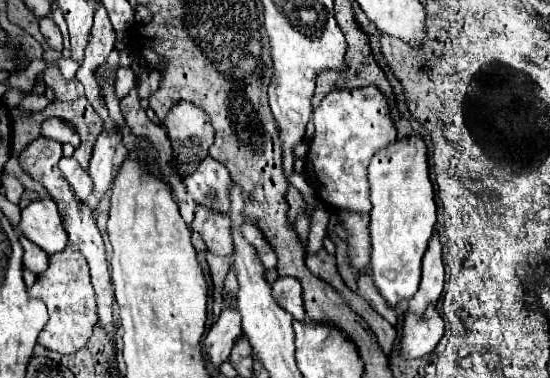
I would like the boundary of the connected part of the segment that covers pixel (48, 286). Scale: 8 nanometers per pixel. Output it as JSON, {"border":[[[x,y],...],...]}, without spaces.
{"border":[[[67,246],[63,252],[49,256],[49,268],[39,274],[37,282],[29,288],[29,294],[43,300],[49,310],[49,320],[37,340],[41,346],[57,350],[61,354],[71,354],[87,344],[97,322],[95,292],[89,278],[89,266],[79,250]]]}

